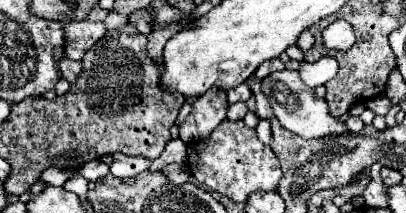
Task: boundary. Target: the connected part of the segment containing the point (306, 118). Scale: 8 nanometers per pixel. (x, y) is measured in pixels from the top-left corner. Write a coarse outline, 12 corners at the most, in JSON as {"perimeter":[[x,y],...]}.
{"perimeter":[[301,62],[262,80],[280,124],[306,140],[348,134],[300,76]]}

